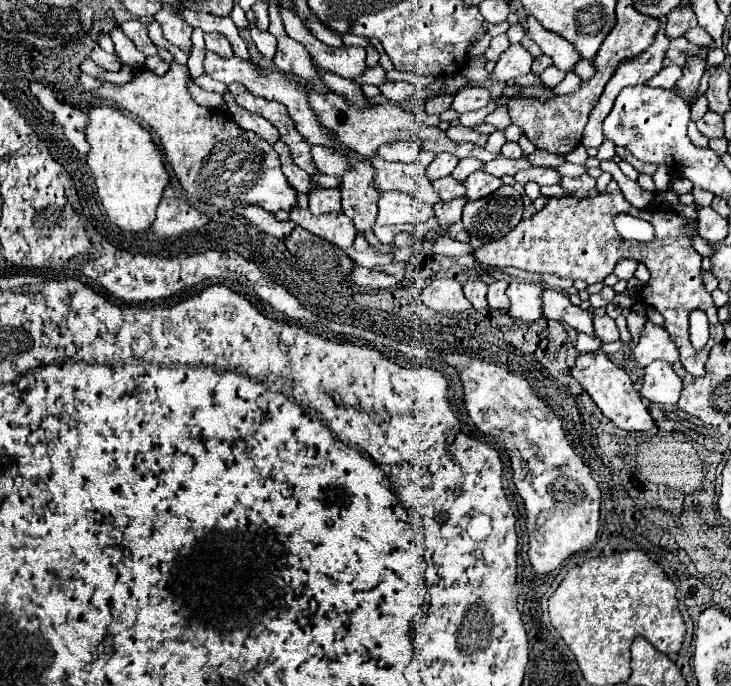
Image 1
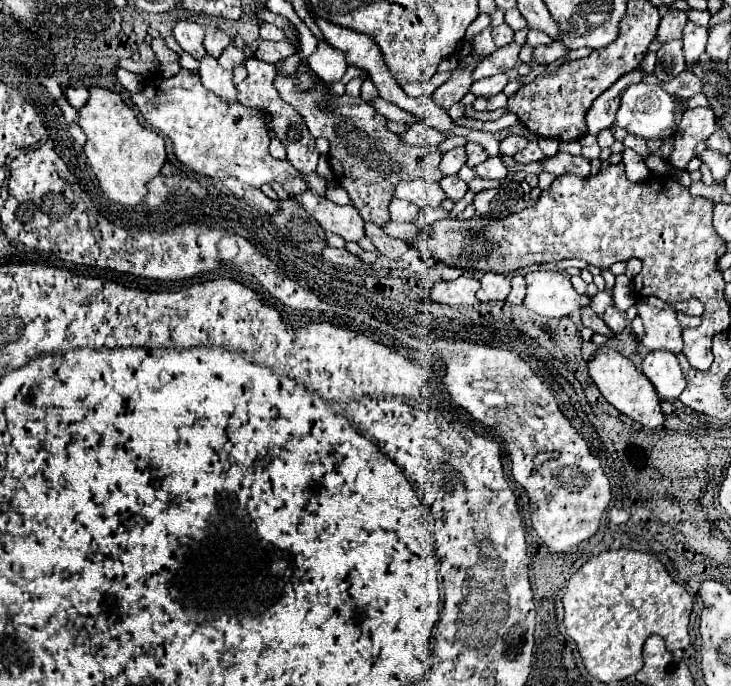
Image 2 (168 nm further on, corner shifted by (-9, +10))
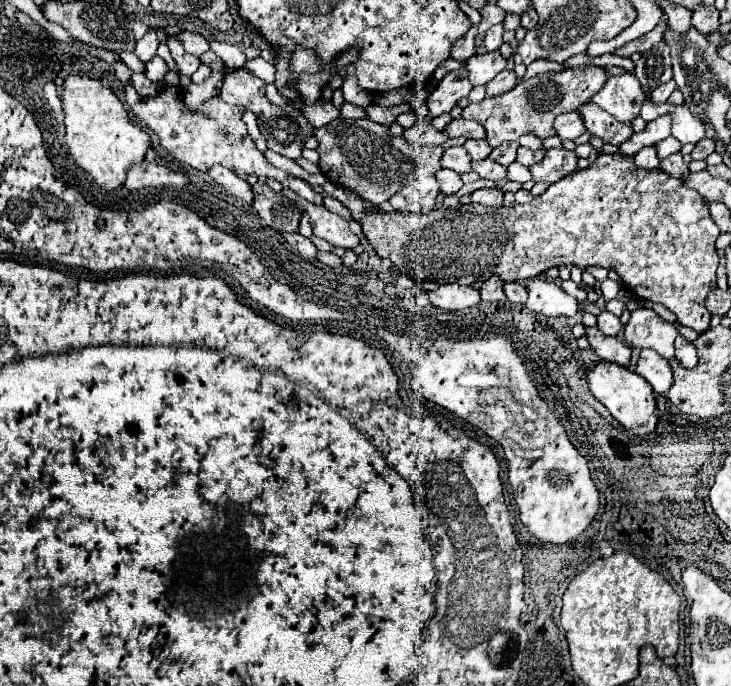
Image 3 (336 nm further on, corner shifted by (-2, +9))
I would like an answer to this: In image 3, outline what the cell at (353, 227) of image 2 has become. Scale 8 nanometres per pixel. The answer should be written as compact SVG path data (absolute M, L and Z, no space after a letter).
M283 189L283 193L297 203L297 207L301 207L301 211L305 211L309 215L309 221L313 225L313 233L321 239L325 239L327 243L335 245L335 247L357 247L359 245L359 237L353 233L353 229L349 227L349 223L327 211L323 205L313 205L305 199L301 199L295 191L289 191L289 189Z

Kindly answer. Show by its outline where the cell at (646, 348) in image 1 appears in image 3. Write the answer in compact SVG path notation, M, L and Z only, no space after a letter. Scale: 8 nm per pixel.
M639 307L631 311L629 323L623 329L623 341L629 347L639 349L655 349L665 359L673 357L673 341L677 337L677 329L673 323L661 319L653 309Z

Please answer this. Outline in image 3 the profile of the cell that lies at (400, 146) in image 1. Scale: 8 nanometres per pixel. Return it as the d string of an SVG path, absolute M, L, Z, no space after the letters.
M419 117L407 131L405 131L405 137L415 143L415 145L441 145L447 141L445 133L437 131L433 125L431 125L431 119L429 117Z

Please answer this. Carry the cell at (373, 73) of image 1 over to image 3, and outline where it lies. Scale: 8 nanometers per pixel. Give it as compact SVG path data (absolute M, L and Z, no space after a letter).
M323 97L317 99L317 103L311 103L311 105L303 103L301 113L305 115L305 119L307 119L313 127L323 127L323 125L327 125L329 121L333 121L335 117L339 117L339 109L337 109L331 101L325 103Z

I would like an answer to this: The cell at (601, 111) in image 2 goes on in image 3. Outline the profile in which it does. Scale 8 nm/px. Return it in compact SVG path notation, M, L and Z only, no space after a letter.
M579 111L559 115L559 117L555 119L555 125L553 125L553 127L555 127L555 131L557 131L557 137L569 139L569 141L575 141L575 139L581 137L583 133L587 133Z

